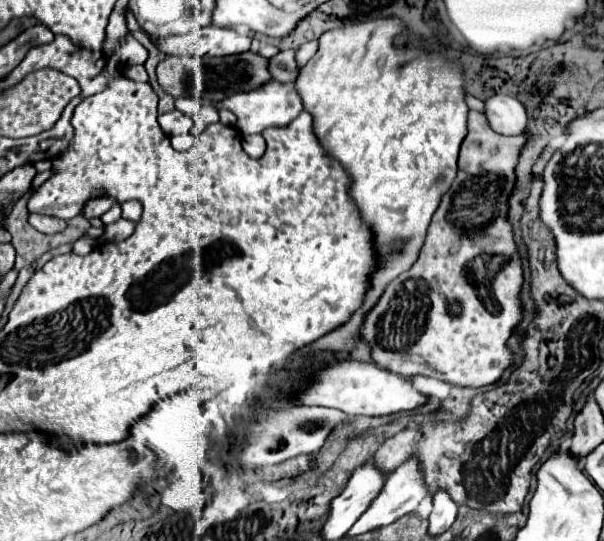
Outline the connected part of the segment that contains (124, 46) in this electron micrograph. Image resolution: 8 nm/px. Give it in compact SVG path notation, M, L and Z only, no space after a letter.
M126 33L122 43L116 47L116 53L122 57L122 63L126 65L142 65L148 59L148 51L132 37L132 33Z

